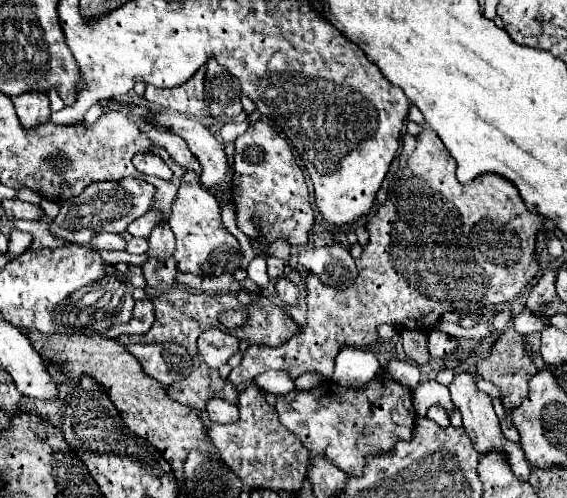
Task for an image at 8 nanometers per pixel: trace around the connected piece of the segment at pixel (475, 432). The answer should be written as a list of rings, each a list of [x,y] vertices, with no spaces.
[[[459,373],[459,375],[455,375],[455,379],[449,383],[449,393],[451,393],[453,403],[459,407],[461,415],[463,415],[463,429],[471,437],[475,451],[479,455],[487,455],[491,451],[501,451],[505,455],[505,459],[507,459],[513,475],[519,481],[529,481],[531,469],[529,469],[529,463],[525,459],[525,453],[523,453],[521,445],[519,443],[513,443],[513,441],[509,441],[509,439],[503,437],[501,427],[499,427],[499,417],[495,415],[493,405],[491,405],[491,397],[487,397],[485,393],[481,393],[475,387],[475,375],[473,373]]]

